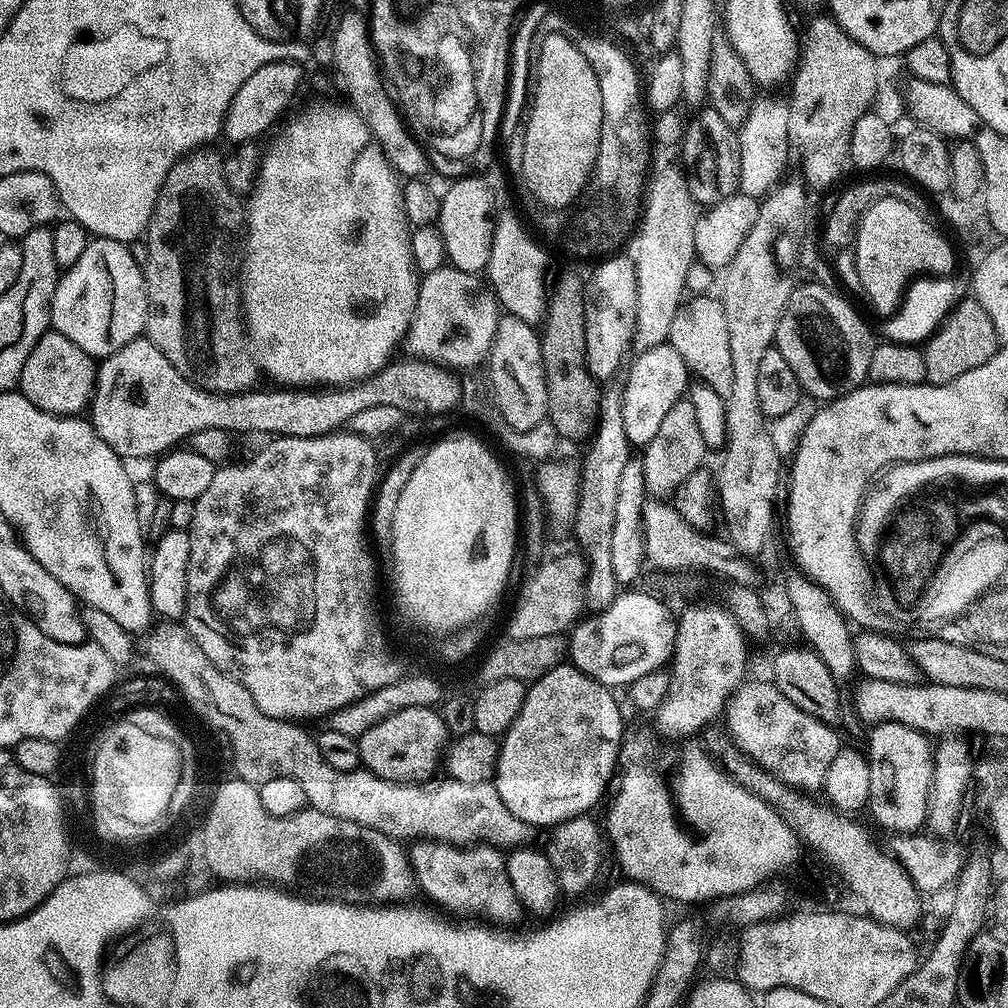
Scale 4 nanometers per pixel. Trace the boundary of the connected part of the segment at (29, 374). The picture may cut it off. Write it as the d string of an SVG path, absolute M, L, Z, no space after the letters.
M49 330L42 338L38 338L34 350L30 350L30 358L26 358L26 366L22 366L18 391L43 412L79 417L83 413L80 411L83 408L85 411L91 405L97 371L98 364L93 357L74 346L74 342L70 342L70 338L61 332Z

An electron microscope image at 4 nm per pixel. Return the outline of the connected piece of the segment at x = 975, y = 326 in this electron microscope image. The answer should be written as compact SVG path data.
M975 298L960 300L923 345L926 381L929 384L954 382L954 378L962 378L962 374L990 362L999 347L1000 340L995 336L990 315L983 306Z

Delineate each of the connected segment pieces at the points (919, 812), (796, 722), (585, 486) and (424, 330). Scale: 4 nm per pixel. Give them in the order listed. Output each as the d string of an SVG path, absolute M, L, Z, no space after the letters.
M898 722L877 724L868 736L866 755L870 766L870 798L867 811L888 834L916 834L928 819L928 795L932 789L934 744L925 733Z
M749 679L736 689L726 709L727 733L749 759L781 782L801 790L823 789L826 770L842 747L837 729L798 710L782 690L764 680Z
M601 395L596 431L588 446L588 453L585 454L580 469L580 498L577 502L576 519L570 526L572 530L576 530L576 540L580 543L579 551L588 561L588 577L584 583L584 606L589 613L599 614L610 610L610 606L614 606L622 591L618 578L614 578L614 566L610 563L618 482L622 478L622 469L630 459L630 445L626 438L626 426L622 422L619 395Z
M451 266L425 272L414 313L415 355L442 364L450 370L483 365L492 351L501 315L502 309L491 287L479 275Z

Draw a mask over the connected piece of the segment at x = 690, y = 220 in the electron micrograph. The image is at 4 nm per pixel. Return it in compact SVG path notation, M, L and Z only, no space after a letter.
M679 167L676 168L651 173L638 231L626 245L626 255L634 262L638 278L638 318L632 339L632 348L636 350L668 343L674 314L678 314L686 296L684 287L688 284L692 263L695 265L698 260L694 242L698 205L692 191L688 189L687 175Z

